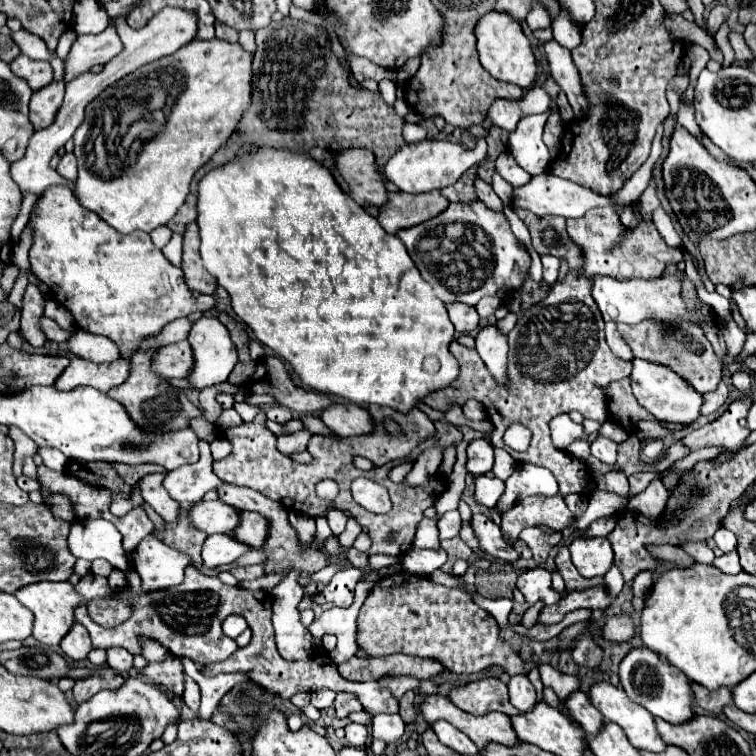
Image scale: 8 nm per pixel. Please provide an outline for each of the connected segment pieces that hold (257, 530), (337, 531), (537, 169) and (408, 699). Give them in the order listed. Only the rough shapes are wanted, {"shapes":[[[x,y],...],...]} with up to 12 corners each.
{"shapes":[[[239,511],[235,537],[259,549],[267,521],[259,513]],[[327,511],[333,535],[341,535],[347,523],[343,511]],[[527,115],[509,133],[509,151],[529,173],[549,165],[543,115]],[[407,691],[399,701],[399,713],[405,723],[417,715],[416,693]]]}

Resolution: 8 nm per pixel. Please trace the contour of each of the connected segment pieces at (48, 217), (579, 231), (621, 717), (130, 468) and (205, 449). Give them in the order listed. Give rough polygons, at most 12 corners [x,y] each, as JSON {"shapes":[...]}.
{"shapes":[[[65,185],[35,201],[33,275],[77,327],[141,339],[195,299],[149,233]],[[611,207],[567,219],[581,275],[657,279],[683,259]],[[595,681],[589,699],[633,747],[665,749],[653,715],[623,687]],[[111,463],[117,475],[133,487],[143,475],[165,471],[155,463]],[[200,440],[197,463],[163,479],[179,503],[197,503],[223,483],[211,469],[210,444]]]}

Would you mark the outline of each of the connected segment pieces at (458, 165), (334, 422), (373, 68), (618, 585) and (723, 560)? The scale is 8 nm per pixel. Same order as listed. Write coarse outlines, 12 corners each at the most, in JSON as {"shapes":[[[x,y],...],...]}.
{"shapes":[[[445,139],[403,145],[385,177],[405,193],[453,185],[487,155]],[[333,403],[319,419],[341,437],[373,427],[367,409]],[[349,55],[353,75],[359,83],[365,79],[381,81],[385,77],[399,83],[395,71]],[[611,567],[605,579],[607,595],[617,595],[625,585],[617,567]],[[737,551],[715,557],[713,565],[725,573],[739,573]]]}

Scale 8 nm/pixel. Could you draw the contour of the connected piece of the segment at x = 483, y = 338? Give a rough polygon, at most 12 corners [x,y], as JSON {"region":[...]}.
{"region":[[497,325],[477,329],[477,351],[506,384],[509,343]]}

